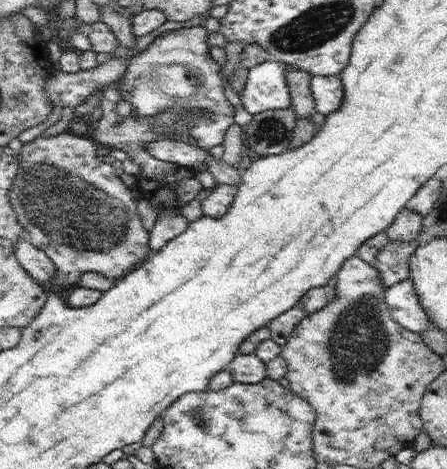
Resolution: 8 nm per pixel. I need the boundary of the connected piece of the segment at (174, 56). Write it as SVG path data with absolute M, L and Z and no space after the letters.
M204 25L200 26L192 26L189 28L180 28L175 30L168 30L166 32L158 35L152 43L149 44L148 48L143 50L142 52L136 53L129 60L129 65L127 66L126 72L123 77L120 79L120 90L121 91L121 101L129 101L131 105L133 105L134 110L132 115L134 117L145 117L145 116L156 116L161 112L167 111L169 108L173 108L176 110L185 110L188 115L186 115L186 126L190 131L189 135L192 137L195 145L199 146L201 149L209 151L209 149L213 149L215 145L221 145L223 143L223 137L225 137L225 133L227 133L227 129L229 129L230 125L234 123L234 107L231 103L226 99L224 88L226 76L223 74L223 67L218 66L217 62L213 60L213 56L209 53L208 43L208 33L205 30Z

